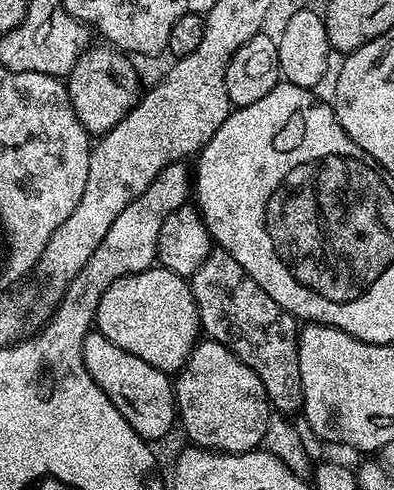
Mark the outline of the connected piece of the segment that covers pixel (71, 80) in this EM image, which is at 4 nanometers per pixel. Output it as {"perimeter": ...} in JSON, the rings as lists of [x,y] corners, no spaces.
{"perimeter":[[[92,45],[88,48],[65,79],[69,100],[73,104],[73,112],[77,120],[81,120],[88,134],[92,136],[108,134],[141,97],[139,74],[131,63],[134,61],[126,53],[110,45],[99,45],[103,46]]]}

